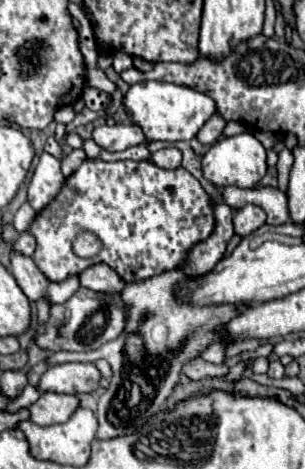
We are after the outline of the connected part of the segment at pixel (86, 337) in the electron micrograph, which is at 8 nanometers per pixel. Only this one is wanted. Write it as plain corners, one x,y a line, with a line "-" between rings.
79,288
65,304
51,306
51,316
45,326
39,326
37,344
51,352
71,350
85,352
103,346
109,340
115,340
125,326
125,306
121,304
119,294
97,294
87,288

